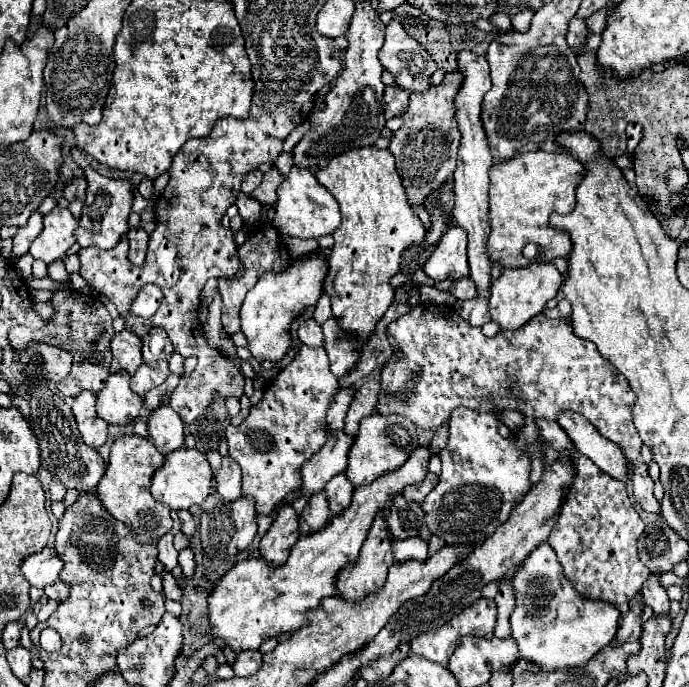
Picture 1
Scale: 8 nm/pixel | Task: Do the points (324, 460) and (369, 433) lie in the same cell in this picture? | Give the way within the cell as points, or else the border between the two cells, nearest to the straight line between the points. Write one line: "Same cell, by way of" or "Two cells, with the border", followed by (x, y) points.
Two cells, with the border (344, 473), (347, 470), (348, 454), (351, 445), (353, 445), (354, 438)

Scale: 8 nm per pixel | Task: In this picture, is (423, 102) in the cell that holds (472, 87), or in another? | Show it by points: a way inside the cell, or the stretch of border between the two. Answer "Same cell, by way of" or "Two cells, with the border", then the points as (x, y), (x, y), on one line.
Two cells, with the border (452, 177), (456, 169), (462, 139), (462, 133), (456, 118), (455, 101), (463, 84), (464, 75), (462, 71), (458, 70)

